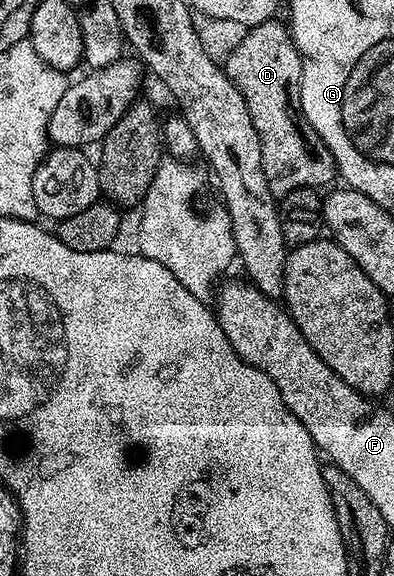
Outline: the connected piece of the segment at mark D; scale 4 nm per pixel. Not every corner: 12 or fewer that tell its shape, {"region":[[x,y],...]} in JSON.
{"region":[[272,18],[223,61],[274,197],[331,183],[301,115],[301,55]]}

